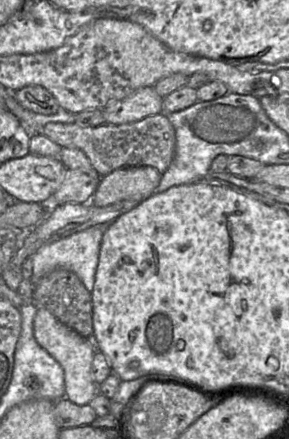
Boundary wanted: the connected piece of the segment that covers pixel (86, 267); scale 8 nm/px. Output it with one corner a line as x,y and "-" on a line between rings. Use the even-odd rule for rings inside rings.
111,222
96,224
83,231
42,246
31,256
33,260
33,274
30,280
32,283
36,285
44,275
57,268
65,268
76,273
88,291
93,291
99,261
100,246
103,235
110,223

